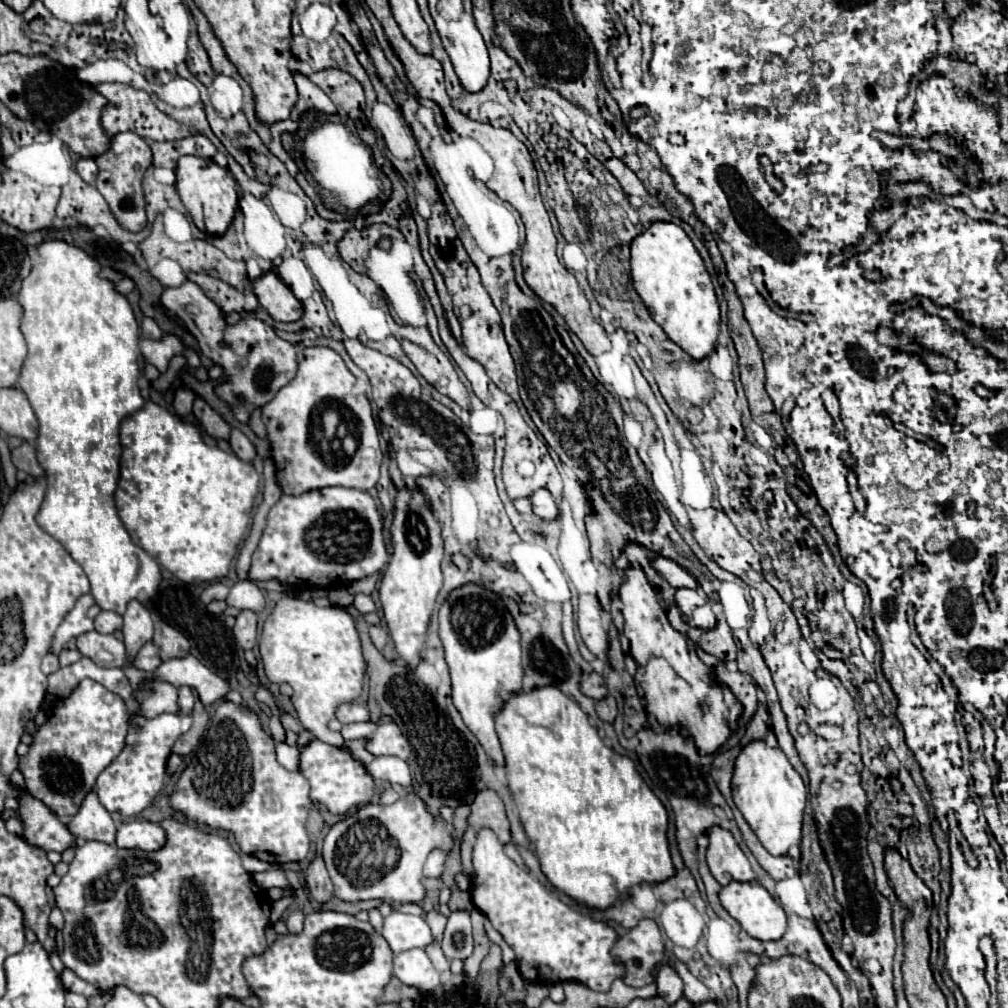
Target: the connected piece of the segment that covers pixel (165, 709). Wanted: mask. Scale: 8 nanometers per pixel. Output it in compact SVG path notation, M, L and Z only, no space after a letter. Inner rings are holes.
M149 681L143 689L135 693L137 701L141 703L143 715L155 717L159 713L179 713L179 689L165 681Z

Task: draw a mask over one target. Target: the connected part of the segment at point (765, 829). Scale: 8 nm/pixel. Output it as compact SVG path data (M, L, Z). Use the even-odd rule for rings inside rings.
M763 741L747 743L735 759L731 789L737 809L769 853L787 855L791 845L801 843L801 819L807 803L807 789L779 747L771 749Z

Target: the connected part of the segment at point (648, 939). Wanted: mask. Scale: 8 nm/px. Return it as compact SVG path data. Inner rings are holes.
M641 919L637 927L625 933L615 943L615 957L625 963L627 975L623 981L631 987L645 987L653 983L655 969L663 963L663 939L653 919Z

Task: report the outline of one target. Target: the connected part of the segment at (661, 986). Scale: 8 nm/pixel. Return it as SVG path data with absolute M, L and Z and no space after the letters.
M663 963L659 967L655 983L657 983L657 995L663 997L669 1005L673 1005L679 997L683 997L683 981L669 963Z

